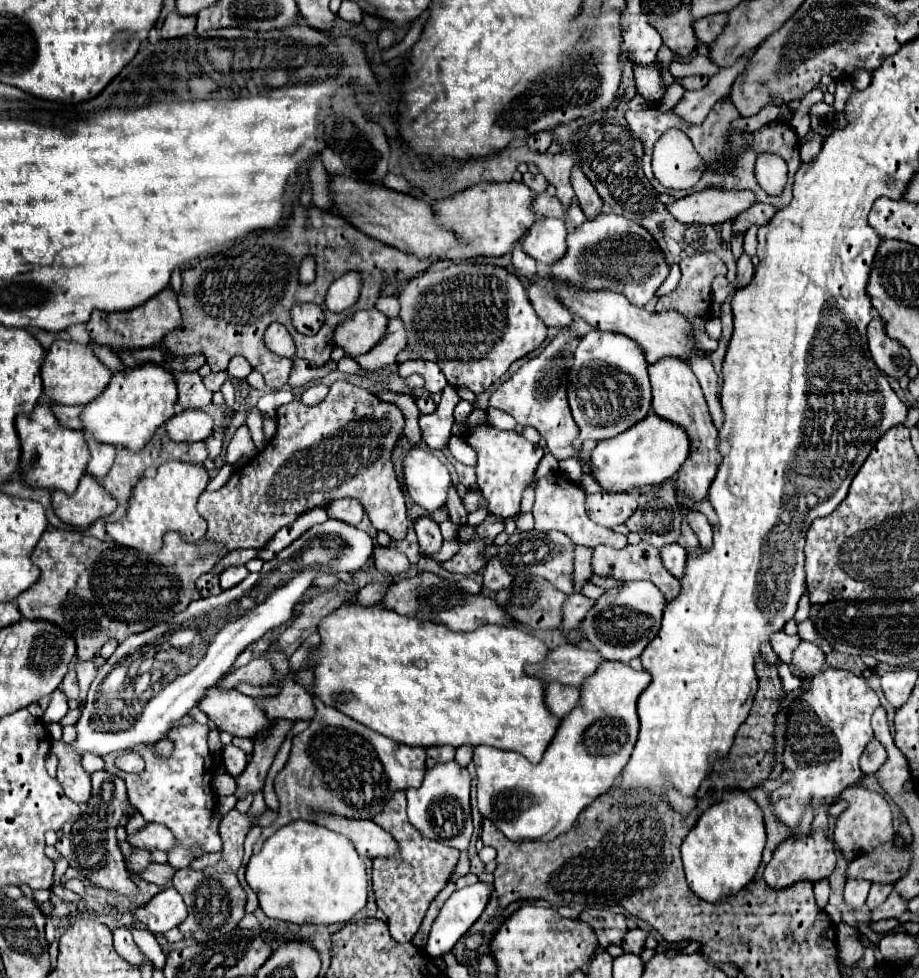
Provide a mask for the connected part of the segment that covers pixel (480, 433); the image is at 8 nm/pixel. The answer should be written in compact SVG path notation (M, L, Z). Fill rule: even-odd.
M482 424L470 428L464 440L476 450L478 464L476 464L476 478L478 488L484 494L488 508L498 518L518 518L520 516L520 498L524 488L530 484L534 470L544 456L544 450L538 444L528 442L524 436L516 434L514 430L498 430L490 424Z

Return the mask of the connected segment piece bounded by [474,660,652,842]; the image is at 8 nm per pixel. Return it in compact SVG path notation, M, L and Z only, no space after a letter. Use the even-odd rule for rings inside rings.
M604 660L598 670L586 678L580 686L580 702L576 708L564 716L558 724L558 734L554 734L554 742L550 742L544 760L540 764L530 764L518 752L506 752L490 746L474 748L474 764L478 774L478 808L480 814L490 818L494 826L514 842L522 840L554 840L564 830L570 830L576 822L578 814L592 804L600 794L604 794L614 780L620 776L632 748L638 738L638 716L636 716L636 700L650 684L652 676L646 670L632 670L628 664Z

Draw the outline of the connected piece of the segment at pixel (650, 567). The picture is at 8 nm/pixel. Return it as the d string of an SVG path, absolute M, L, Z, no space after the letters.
M640 542L636 546L626 546L624 550L614 550L610 546L596 546L594 548L594 574L600 576L614 576L618 580L650 580L656 584L666 600L674 600L680 594L680 580L676 580L662 564L660 554L648 542Z

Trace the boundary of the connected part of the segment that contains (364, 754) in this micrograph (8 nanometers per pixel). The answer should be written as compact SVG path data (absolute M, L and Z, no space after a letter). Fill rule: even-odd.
M318 698L314 704L316 716L310 726L292 740L290 758L274 780L274 790L280 800L278 820L262 829L253 854L260 851L265 840L280 826L294 820L314 820L318 812L348 818L372 818L396 790L418 788L422 784L426 772L424 748L398 744L348 718L336 708L324 706Z

